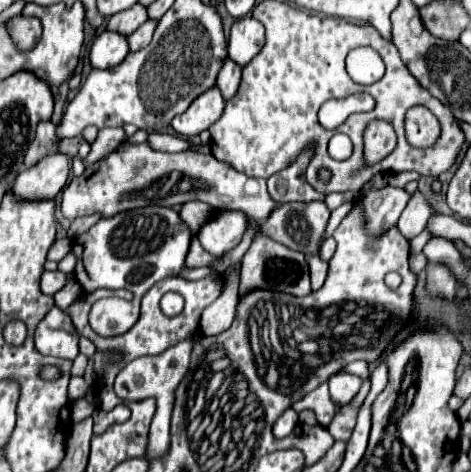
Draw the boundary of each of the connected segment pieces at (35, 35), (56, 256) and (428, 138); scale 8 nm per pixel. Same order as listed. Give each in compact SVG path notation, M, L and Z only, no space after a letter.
M16 14L6 20L8 34L12 34L12 42L20 52L32 50L36 42L40 40L40 20L38 18L28 18L24 14Z
M60 238L60 240L56 240L54 246L50 248L50 252L48 252L48 260L60 262L70 250L72 250L72 240L70 240L70 238Z
M414 106L406 112L406 140L410 146L428 148L440 138L438 118L424 106Z

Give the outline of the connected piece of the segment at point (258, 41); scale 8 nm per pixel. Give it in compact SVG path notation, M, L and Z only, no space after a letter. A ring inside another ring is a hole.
M250 14L238 18L230 28L228 56L238 64L246 66L264 46L264 26Z

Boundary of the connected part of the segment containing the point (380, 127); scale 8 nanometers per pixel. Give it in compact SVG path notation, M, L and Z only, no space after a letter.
M370 122L366 128L366 160L382 160L396 146L396 134L388 122Z

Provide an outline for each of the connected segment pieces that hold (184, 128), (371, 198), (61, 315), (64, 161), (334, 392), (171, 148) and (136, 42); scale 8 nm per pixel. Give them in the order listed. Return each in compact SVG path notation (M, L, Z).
M212 86L212 90L200 94L200 98L196 98L184 114L178 114L172 120L172 128L180 136L196 136L202 130L208 130L220 118L222 110L224 110L224 98L220 90Z
M384 186L376 192L368 192L360 196L364 202L366 218L370 232L382 232L394 226L404 210L404 206L410 202L412 194L406 192L404 188L394 188L394 186Z
M52 308L36 328L36 350L46 356L56 358L70 358L78 356L78 340L76 328L72 326L68 314L60 308Z
M60 152L44 158L30 170L22 170L12 186L12 194L16 200L24 202L54 200L56 194L64 188L66 180L68 180L68 156Z
M344 370L336 372L336 374L328 380L332 402L334 402L336 406L348 404L348 402L358 394L360 384L362 384L362 380L356 378L354 374L348 374L348 372L344 372Z
M152 132L148 136L148 144L154 150L162 150L162 152L184 152L184 148L196 148L196 144L180 138L180 136L170 136L170 134L156 134Z
M146 20L132 36L128 36L130 50L136 52L136 50L148 46L150 40L152 40L152 34L154 34L154 30L156 30L156 26L158 26L158 20Z

